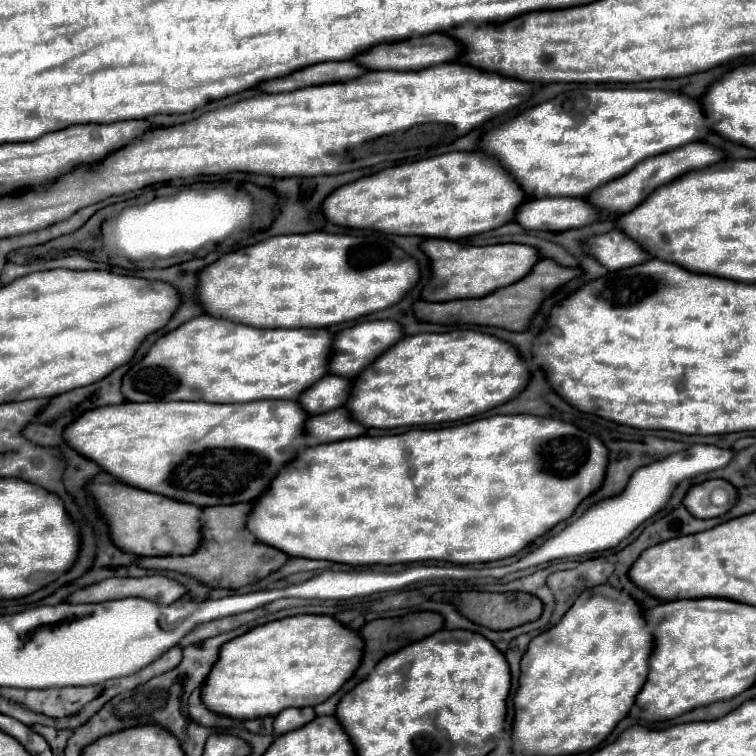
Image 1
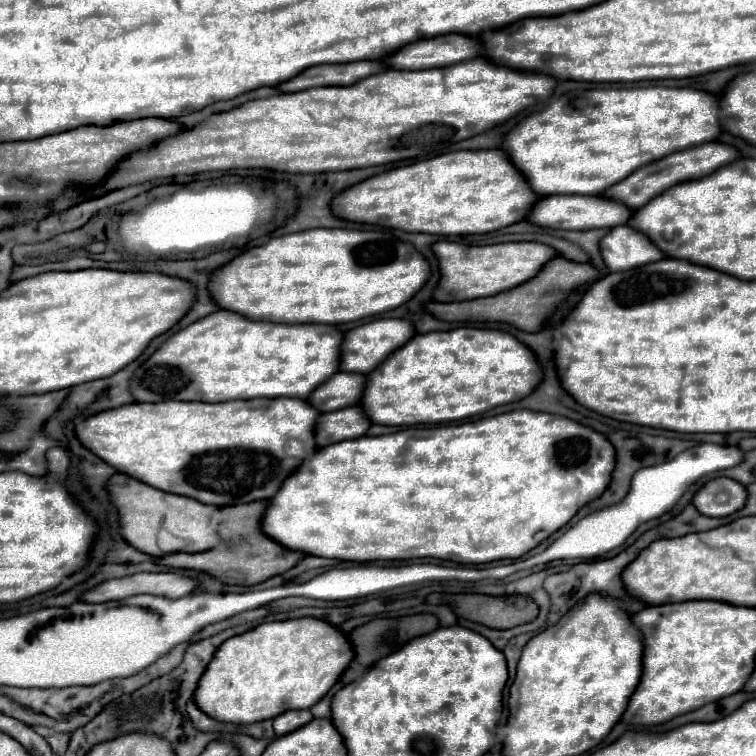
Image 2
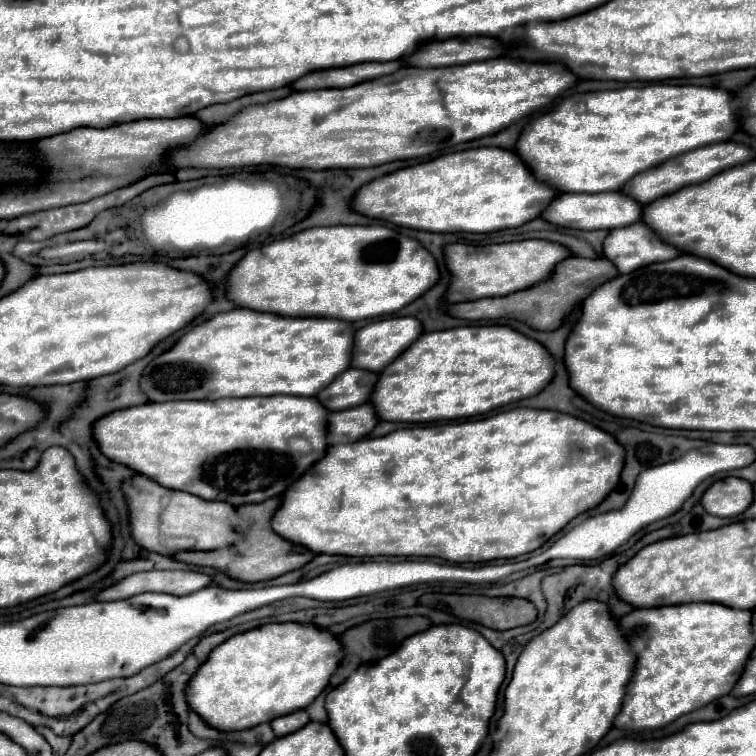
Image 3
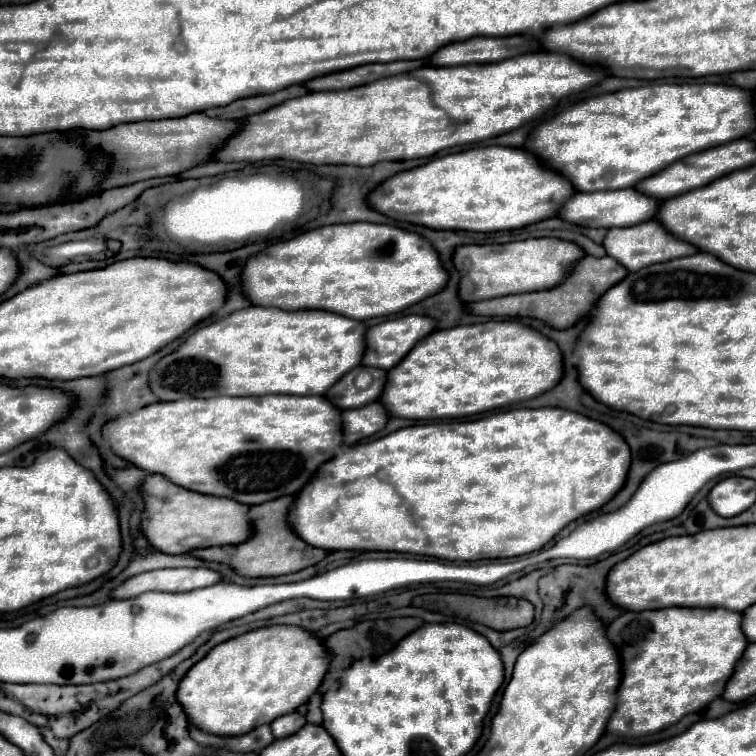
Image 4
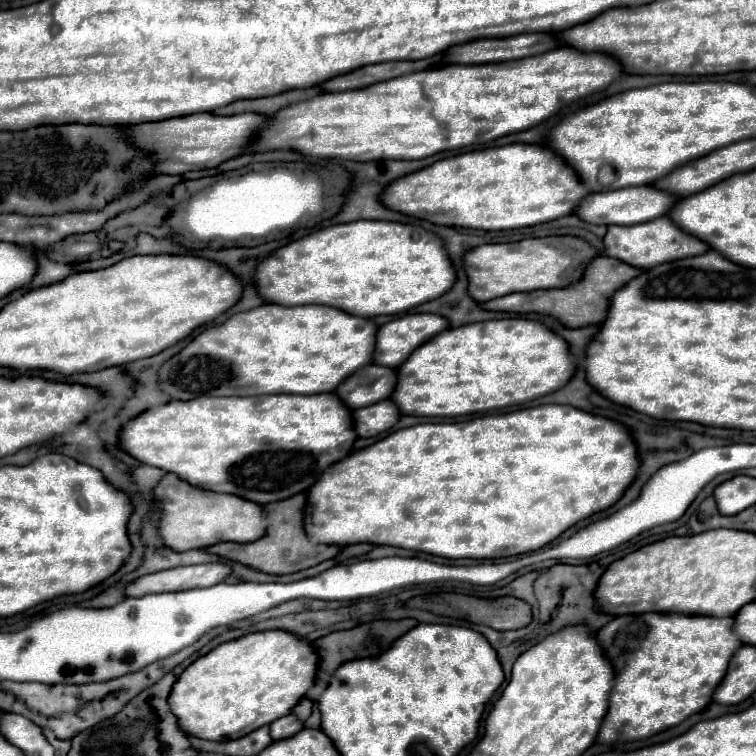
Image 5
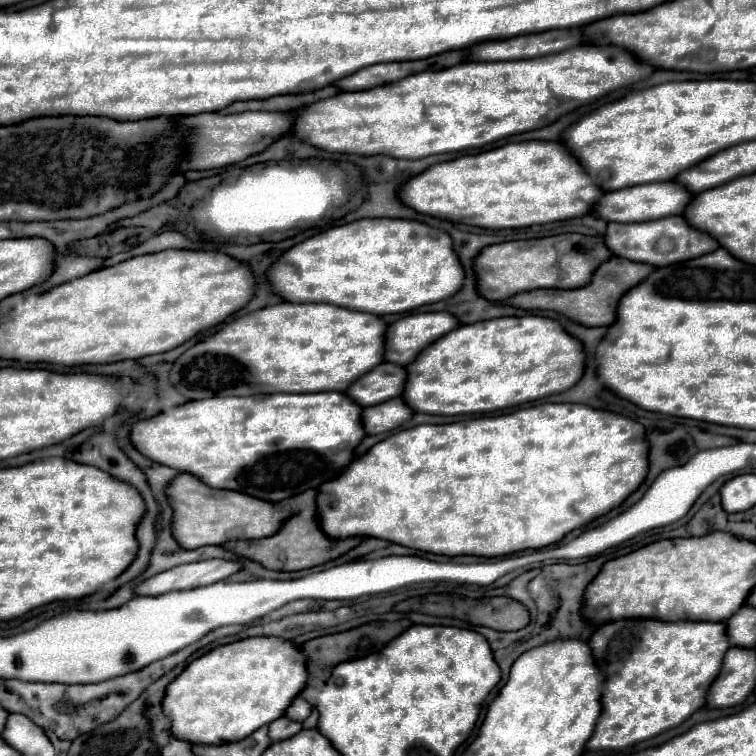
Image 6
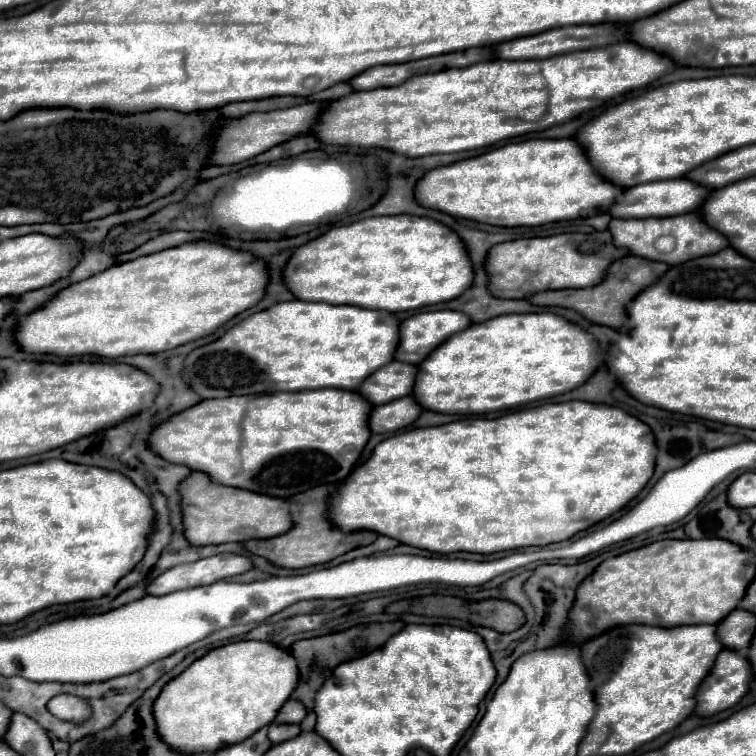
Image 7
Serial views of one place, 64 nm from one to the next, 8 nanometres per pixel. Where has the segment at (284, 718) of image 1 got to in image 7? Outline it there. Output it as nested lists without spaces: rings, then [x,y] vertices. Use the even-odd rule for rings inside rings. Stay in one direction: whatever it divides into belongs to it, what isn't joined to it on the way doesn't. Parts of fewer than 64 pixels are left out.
[[[270,724],[268,728],[268,738],[272,744],[280,744],[286,742],[288,738],[296,738],[296,734],[300,734],[298,724]]]

